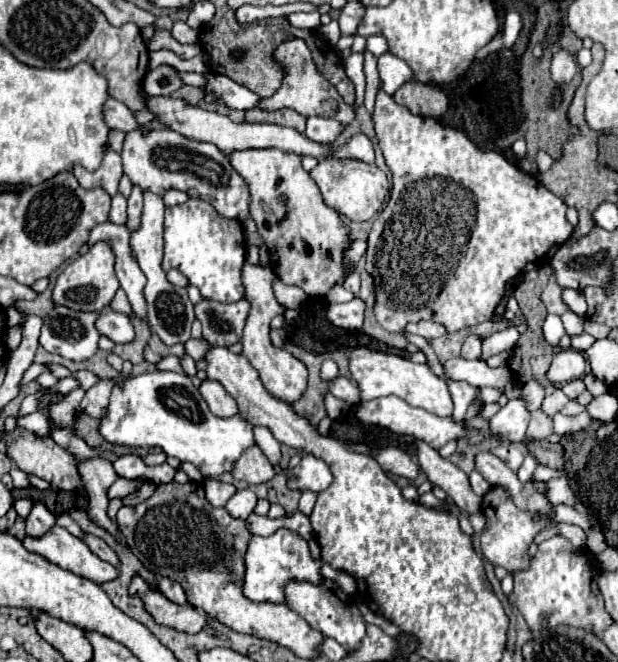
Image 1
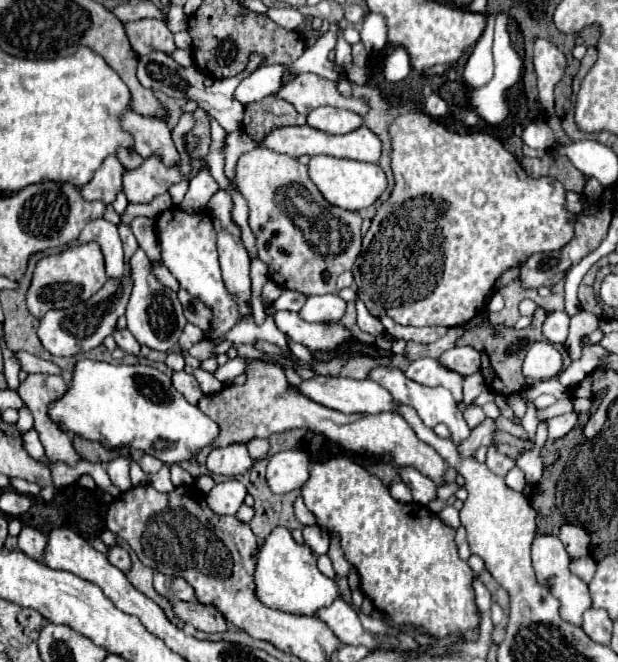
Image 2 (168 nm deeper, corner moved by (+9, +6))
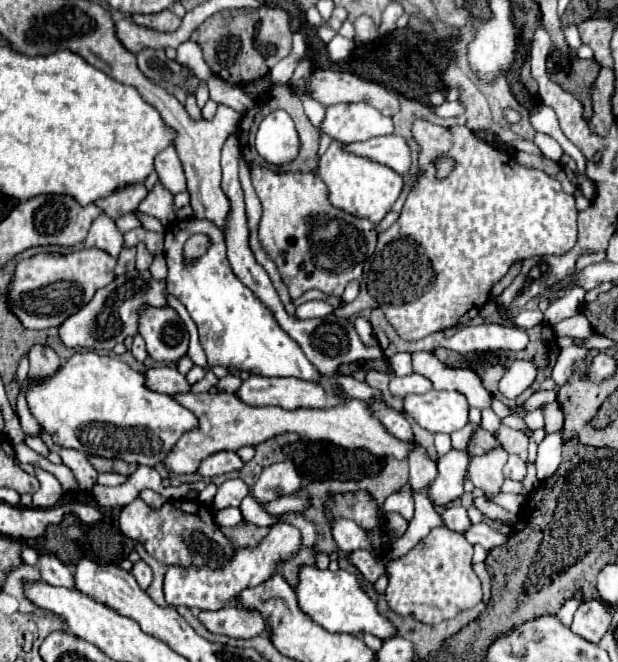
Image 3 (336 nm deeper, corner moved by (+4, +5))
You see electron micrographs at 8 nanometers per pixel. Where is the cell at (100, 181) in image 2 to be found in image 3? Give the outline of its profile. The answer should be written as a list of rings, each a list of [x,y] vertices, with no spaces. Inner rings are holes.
[[[143,184],[123,186],[121,190],[115,190],[113,194],[105,196],[105,198],[99,198],[95,204],[97,204],[99,208],[103,208],[103,212],[105,212],[109,218],[117,218],[117,216],[121,216],[121,214],[133,212],[145,196],[147,196],[147,188],[145,188]]]

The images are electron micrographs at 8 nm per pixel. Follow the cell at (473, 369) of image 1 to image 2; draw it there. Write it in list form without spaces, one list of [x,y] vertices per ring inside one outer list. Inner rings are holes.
[[[424,357],[424,359],[416,359],[414,363],[410,363],[410,367],[404,371],[404,375],[420,385],[426,387],[446,387],[452,391],[454,399],[458,403],[462,403],[462,377],[456,377],[456,373],[448,373],[448,369],[440,369],[436,359]]]

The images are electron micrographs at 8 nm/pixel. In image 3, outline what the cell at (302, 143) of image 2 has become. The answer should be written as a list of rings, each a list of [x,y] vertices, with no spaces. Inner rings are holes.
[[[393,134],[381,138],[369,138],[365,142],[351,142],[345,144],[345,150],[369,158],[373,162],[379,162],[383,166],[389,166],[399,174],[407,172],[411,164],[407,142],[401,136],[393,136]]]

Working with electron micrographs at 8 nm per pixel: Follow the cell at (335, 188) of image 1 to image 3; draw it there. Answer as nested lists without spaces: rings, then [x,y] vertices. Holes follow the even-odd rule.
[[[333,140],[331,146],[327,148],[327,152],[321,156],[317,174],[325,182],[325,186],[329,190],[329,202],[333,206],[337,206],[353,216],[367,218],[373,224],[377,224],[389,212],[389,208],[399,198],[401,188],[403,188],[403,178],[397,172],[393,172],[391,168],[377,164],[373,160],[345,152],[341,142],[337,142],[337,140]]]

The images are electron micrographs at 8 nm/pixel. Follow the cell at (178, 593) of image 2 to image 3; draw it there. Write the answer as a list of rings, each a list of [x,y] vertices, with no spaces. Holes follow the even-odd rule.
[[[279,522],[271,528],[267,538],[257,548],[239,548],[233,560],[221,568],[221,570],[209,570],[209,568],[181,568],[181,566],[169,566],[165,574],[165,600],[169,606],[187,606],[197,610],[219,610],[227,602],[235,602],[235,596],[249,586],[257,586],[265,582],[275,570],[279,560],[289,558],[293,552],[297,552],[301,546],[301,532],[285,522]]]

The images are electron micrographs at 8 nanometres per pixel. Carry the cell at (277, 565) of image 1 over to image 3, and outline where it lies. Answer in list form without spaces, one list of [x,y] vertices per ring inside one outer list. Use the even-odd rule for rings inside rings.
[[[301,566],[299,580],[297,580],[297,606],[303,614],[309,614],[313,622],[323,626],[329,632],[347,632],[347,634],[361,634],[369,632],[381,640],[395,636],[395,626],[377,612],[375,602],[359,588],[359,582],[347,570],[319,570],[317,566]]]

